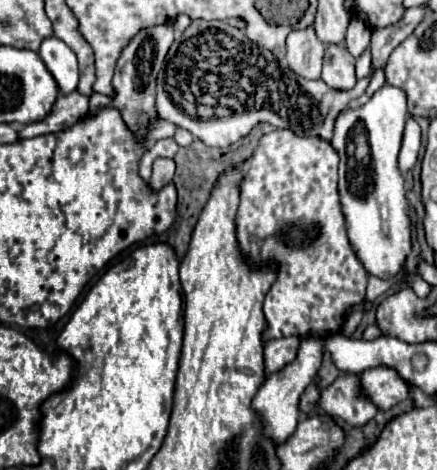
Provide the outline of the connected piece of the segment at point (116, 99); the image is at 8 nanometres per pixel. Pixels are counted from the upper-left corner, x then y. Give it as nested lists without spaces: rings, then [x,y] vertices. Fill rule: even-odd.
[[[162,24],[154,28],[140,30],[132,42],[122,50],[122,56],[116,64],[116,74],[112,80],[114,94],[92,94],[90,96],[90,114],[96,114],[96,110],[102,108],[116,108],[120,110],[124,124],[132,134],[138,138],[138,142],[146,140],[148,130],[152,128],[152,122],[158,120],[156,114],[156,74],[164,64],[164,58],[174,42],[174,28],[172,24]]]

